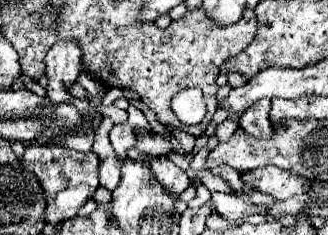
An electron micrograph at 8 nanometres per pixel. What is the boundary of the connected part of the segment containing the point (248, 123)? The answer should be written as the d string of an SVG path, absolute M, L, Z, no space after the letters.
M269 98L257 100L251 108L247 108L245 114L239 116L239 126L255 138L269 138L269 134L273 132L271 124L267 124L269 122L269 110L271 110Z

